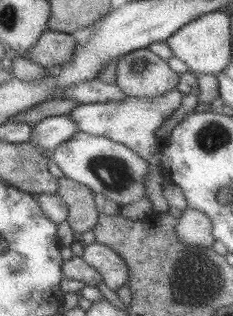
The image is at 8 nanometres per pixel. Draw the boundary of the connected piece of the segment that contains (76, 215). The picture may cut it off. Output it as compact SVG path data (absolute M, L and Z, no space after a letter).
M64 177L58 180L58 194L69 207L66 221L70 227L81 234L93 230L100 215L95 205L94 192L89 187Z

